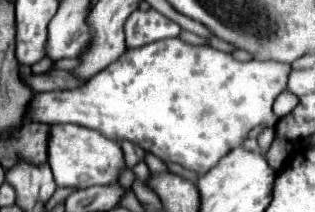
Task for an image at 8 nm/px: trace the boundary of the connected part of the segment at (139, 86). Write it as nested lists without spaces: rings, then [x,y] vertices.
[[[166,38],[140,48],[128,48],[106,70],[92,76],[78,88],[36,94],[30,104],[28,118],[52,126],[72,122],[98,130],[116,142],[130,140],[160,160],[170,160],[190,172],[196,172],[200,178],[214,168],[222,156],[236,146],[242,146],[254,126],[264,124],[264,106],[270,106],[286,88],[288,74],[290,64],[266,60],[240,62],[232,54],[220,52],[212,46],[194,46],[180,38]]]

